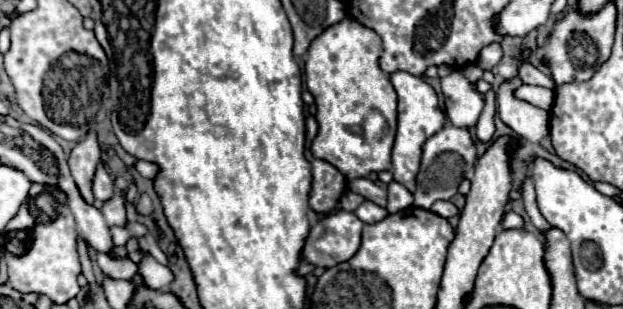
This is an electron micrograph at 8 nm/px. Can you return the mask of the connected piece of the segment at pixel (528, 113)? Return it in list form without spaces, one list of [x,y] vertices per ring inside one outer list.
[[[515,78],[513,84],[503,84],[497,90],[497,114],[515,134],[529,142],[539,142],[549,132],[549,114],[529,102],[517,100],[513,90],[521,86],[521,80]]]

